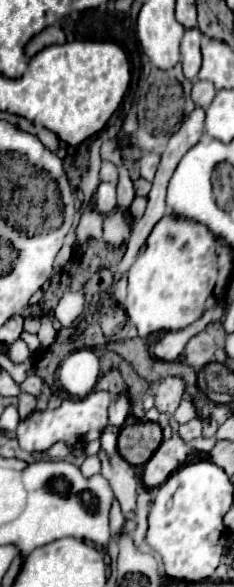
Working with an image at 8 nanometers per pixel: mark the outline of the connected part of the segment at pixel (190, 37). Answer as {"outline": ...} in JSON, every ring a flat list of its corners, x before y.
{"outline":[[192,28,186,30,182,44,180,44,180,54,182,54,182,72,188,80,196,80,196,74,200,70,200,62,202,62,202,54,200,54,200,42,202,42,202,34,200,30]]}

